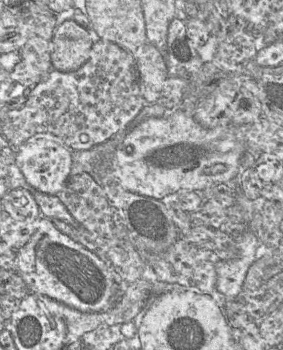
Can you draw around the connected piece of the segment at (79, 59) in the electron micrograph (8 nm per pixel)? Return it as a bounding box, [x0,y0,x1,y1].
[51,19,93,71]

